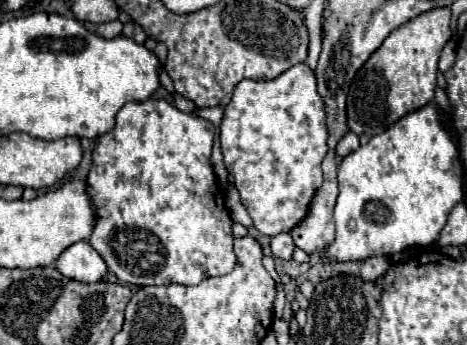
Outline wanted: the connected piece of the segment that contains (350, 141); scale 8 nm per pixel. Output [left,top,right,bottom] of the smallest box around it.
[336,132,360,156]

